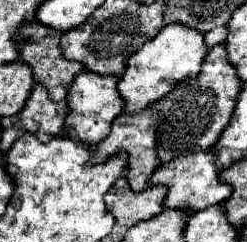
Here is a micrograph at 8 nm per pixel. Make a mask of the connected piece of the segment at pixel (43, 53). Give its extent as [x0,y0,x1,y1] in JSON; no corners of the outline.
[16,21,86,101]

